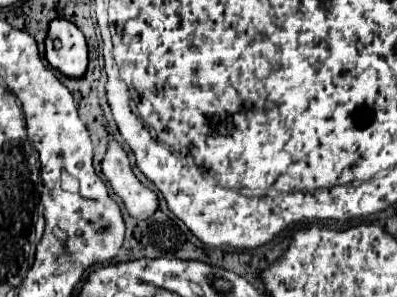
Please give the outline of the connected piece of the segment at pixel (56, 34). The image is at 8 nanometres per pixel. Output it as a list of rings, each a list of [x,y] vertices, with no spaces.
[[[52,19],[46,37],[48,63],[68,77],[82,77],[88,65],[88,47],[82,31],[68,19]]]

